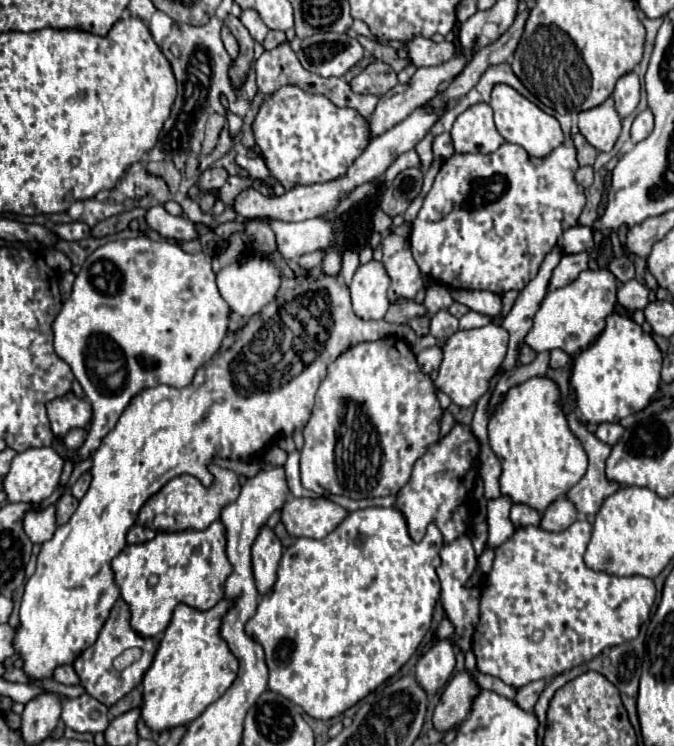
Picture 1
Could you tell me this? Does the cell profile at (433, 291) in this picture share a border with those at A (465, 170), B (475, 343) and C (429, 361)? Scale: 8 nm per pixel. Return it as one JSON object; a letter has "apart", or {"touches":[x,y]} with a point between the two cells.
{"A":{"touches":[441,283]},"B":"apart","C":"apart"}

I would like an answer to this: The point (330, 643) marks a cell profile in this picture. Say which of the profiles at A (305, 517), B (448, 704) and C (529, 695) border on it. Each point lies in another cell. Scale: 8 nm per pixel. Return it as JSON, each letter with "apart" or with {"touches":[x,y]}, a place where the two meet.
{"A":{"touches":[326,535]},"B":"apart","C":"apart"}

